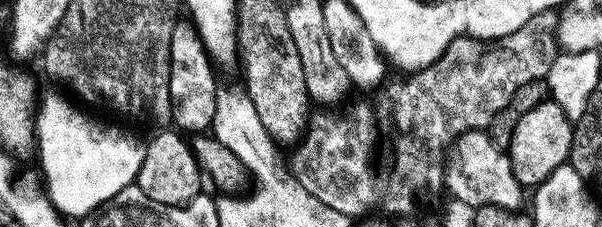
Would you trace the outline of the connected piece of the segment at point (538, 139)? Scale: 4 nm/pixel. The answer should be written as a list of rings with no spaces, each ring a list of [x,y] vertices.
[[[546,98],[533,107],[526,107],[521,113],[522,116],[509,136],[507,155],[517,181],[522,186],[536,186],[568,161],[573,141],[573,124],[552,98]]]

